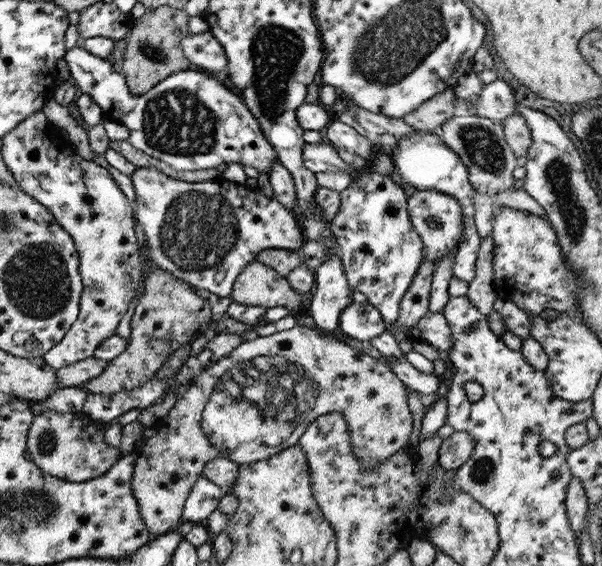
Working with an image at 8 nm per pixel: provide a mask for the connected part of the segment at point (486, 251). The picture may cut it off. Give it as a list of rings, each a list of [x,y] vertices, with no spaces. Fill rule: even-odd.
[[[489,234],[478,244],[474,270],[475,276],[468,283],[466,297],[481,314],[487,315],[491,310],[494,310],[493,303],[497,299],[497,293],[494,290],[492,280],[492,237]]]

